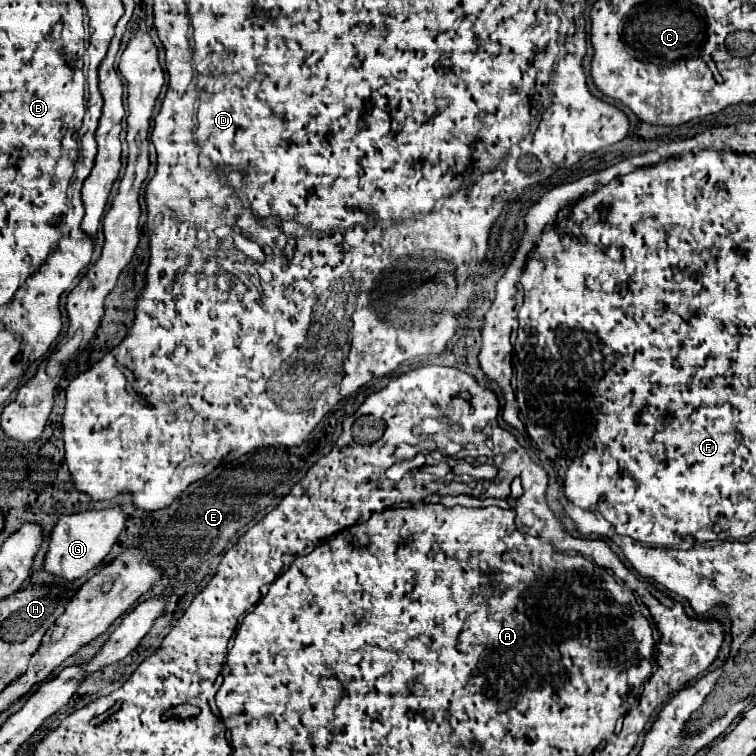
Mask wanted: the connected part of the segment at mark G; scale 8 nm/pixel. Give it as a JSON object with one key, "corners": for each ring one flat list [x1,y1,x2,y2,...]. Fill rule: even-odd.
{"corners":[[121,506,103,508,103,510,85,510,85,512,61,516,51,532,49,552,45,558,45,570,65,580,75,580,83,576,85,572,93,570,109,554,111,546,117,542,119,534,123,532,125,522,127,522,127,516]]}

